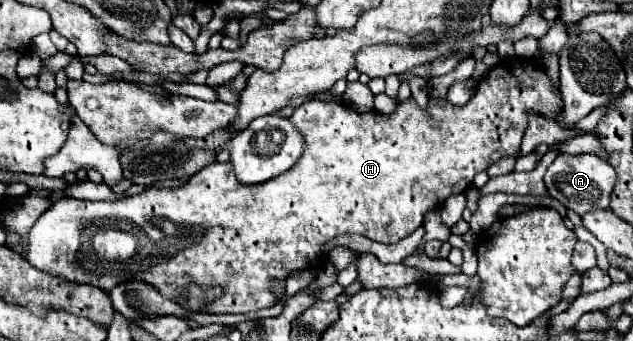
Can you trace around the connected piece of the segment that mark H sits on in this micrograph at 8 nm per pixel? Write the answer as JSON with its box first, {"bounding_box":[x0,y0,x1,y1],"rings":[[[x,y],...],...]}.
{"bounding_box":[24,58,562,314],"rings":[[[508,58],[508,60],[500,60],[498,66],[494,66],[488,76],[484,80],[480,80],[476,94],[470,98],[470,102],[462,108],[450,106],[448,100],[430,100],[428,110],[422,112],[414,100],[408,100],[404,104],[398,104],[396,112],[390,116],[384,116],[376,110],[372,112],[356,112],[352,106],[346,104],[334,104],[334,102],[322,102],[322,100],[312,100],[302,104],[300,108],[294,110],[294,114],[290,116],[290,122],[302,132],[304,140],[306,140],[306,154],[302,154],[298,158],[298,164],[294,164],[294,168],[290,168],[290,172],[284,172],[282,176],[276,176],[274,180],[268,180],[266,184],[256,184],[256,186],[244,186],[236,180],[232,164],[224,162],[224,164],[210,164],[206,168],[202,168],[202,172],[194,174],[190,178],[188,184],[184,184],[182,188],[150,188],[142,194],[136,196],[128,196],[128,198],[120,198],[120,200],[110,200],[110,202],[90,202],[90,200],[76,200],[76,198],[60,198],[56,200],[32,226],[30,234],[26,236],[26,248],[24,248],[24,256],[26,260],[52,276],[64,278],[68,282],[80,282],[80,284],[94,284],[96,288],[102,288],[104,292],[110,292],[114,286],[130,280],[142,280],[150,286],[154,286],[162,296],[166,296],[172,302],[178,302],[180,306],[188,302],[188,286],[194,282],[200,288],[214,288],[214,286],[222,286],[222,296],[218,296],[218,300],[210,300],[206,302],[200,312],[206,314],[248,314],[248,312],[256,312],[262,308],[270,308],[278,302],[278,294],[272,292],[272,284],[274,282],[286,282],[286,278],[292,272],[298,270],[308,270],[314,268],[318,264],[318,260],[322,260],[324,256],[324,246],[340,236],[340,234],[362,234],[374,242],[382,242],[382,244],[396,244],[402,238],[410,236],[416,228],[420,228],[420,224],[424,222],[424,216],[438,206],[444,204],[444,200],[450,194],[460,194],[466,190],[466,186],[472,186],[472,178],[478,172],[484,172],[490,164],[498,162],[504,156],[518,156],[520,150],[520,142],[524,136],[524,130],[528,126],[526,120],[526,112],[534,110],[538,114],[544,116],[552,116],[556,112],[562,110],[562,100],[560,100],[560,92],[554,88],[554,84],[550,82],[550,78],[546,76],[542,66],[532,66],[524,60],[516,58]]]}

